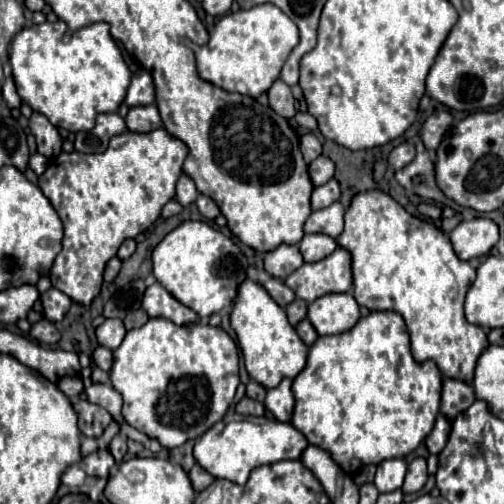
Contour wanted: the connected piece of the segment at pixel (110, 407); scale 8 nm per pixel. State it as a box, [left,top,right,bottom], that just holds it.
[85,383,123,423]

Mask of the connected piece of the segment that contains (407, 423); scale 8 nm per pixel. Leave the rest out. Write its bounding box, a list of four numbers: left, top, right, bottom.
[293,311,441,473]

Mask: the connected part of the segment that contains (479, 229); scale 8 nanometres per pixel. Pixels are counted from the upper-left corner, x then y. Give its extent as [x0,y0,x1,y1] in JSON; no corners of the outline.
[449,217,499,261]

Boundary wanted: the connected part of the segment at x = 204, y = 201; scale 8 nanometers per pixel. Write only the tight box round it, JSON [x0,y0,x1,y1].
[197,195,221,219]

